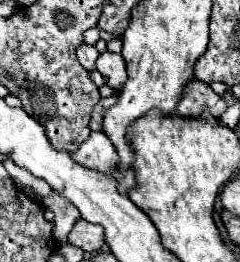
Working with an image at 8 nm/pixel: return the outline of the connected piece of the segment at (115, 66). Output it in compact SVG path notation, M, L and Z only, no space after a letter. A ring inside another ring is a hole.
M111 51L101 53L97 59L97 71L105 77L105 83L113 89L121 89L123 83L127 81L125 59L121 53L111 53Z

